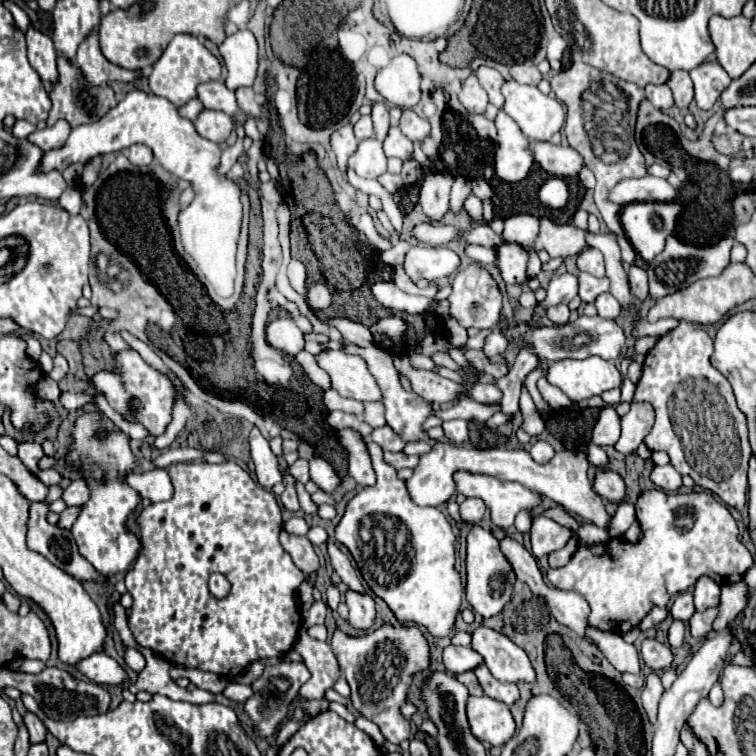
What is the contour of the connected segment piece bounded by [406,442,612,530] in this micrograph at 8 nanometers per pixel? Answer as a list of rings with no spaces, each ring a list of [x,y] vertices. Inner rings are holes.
[[[434,442],[432,450],[426,454],[420,454],[420,462],[414,468],[414,474],[406,480],[408,492],[414,504],[418,506],[440,506],[448,502],[450,496],[456,494],[456,482],[454,472],[464,470],[472,474],[488,474],[502,482],[520,482],[530,490],[536,490],[538,494],[558,502],[568,512],[576,514],[584,522],[592,522],[598,528],[608,530],[610,514],[604,508],[604,500],[594,492],[592,482],[588,478],[588,460],[586,454],[580,450],[560,450],[548,464],[536,464],[532,456],[520,448],[520,450],[506,450],[506,448],[490,448],[490,450],[478,450],[470,444],[454,446],[450,442]]]

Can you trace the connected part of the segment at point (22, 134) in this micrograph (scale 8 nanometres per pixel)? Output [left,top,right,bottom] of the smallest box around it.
[12,120,36,138]

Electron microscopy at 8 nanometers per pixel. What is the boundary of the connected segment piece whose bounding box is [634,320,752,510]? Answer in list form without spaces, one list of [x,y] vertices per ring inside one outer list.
[[[680,322],[674,330],[664,334],[656,346],[646,354],[642,378],[636,384],[634,400],[648,400],[656,410],[656,422],[650,434],[644,438],[644,444],[656,452],[664,450],[670,454],[672,466],[682,474],[690,476],[704,490],[720,496],[728,506],[742,510],[746,506],[746,490],[748,490],[748,460],[752,456],[748,444],[748,428],[746,416],[738,410],[730,388],[730,382],[710,364],[712,354],[712,338],[702,330],[694,328],[690,322]]]

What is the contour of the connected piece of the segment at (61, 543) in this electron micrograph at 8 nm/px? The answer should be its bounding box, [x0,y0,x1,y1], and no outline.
[28,502,108,584]

